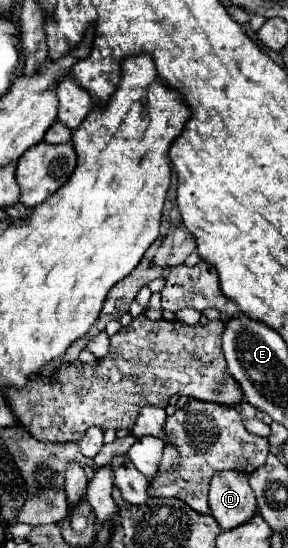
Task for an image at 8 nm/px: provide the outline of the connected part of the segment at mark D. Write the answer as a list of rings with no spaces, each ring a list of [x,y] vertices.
[[[223,470],[209,482],[209,510],[223,530],[235,528],[257,512],[255,494],[245,472]]]

